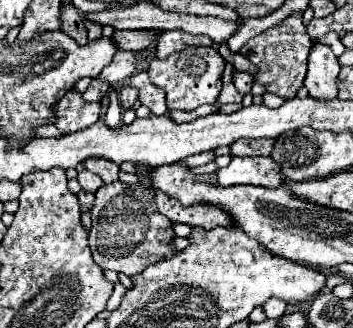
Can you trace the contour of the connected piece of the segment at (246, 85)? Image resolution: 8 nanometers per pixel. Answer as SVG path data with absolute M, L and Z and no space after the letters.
M239 71L235 77L233 77L233 85L237 87L237 91L241 95L249 93L251 91L251 85L253 85L253 77L247 73L247 71Z

